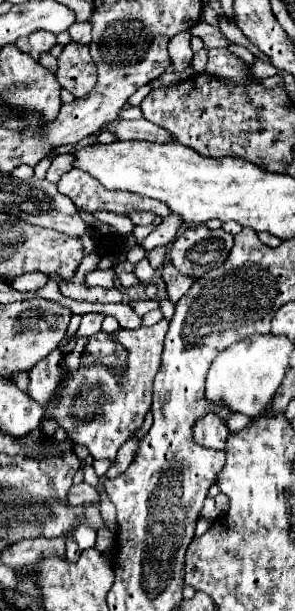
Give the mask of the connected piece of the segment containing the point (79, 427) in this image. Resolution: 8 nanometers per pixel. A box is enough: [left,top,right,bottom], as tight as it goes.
[56,319,168,461]

